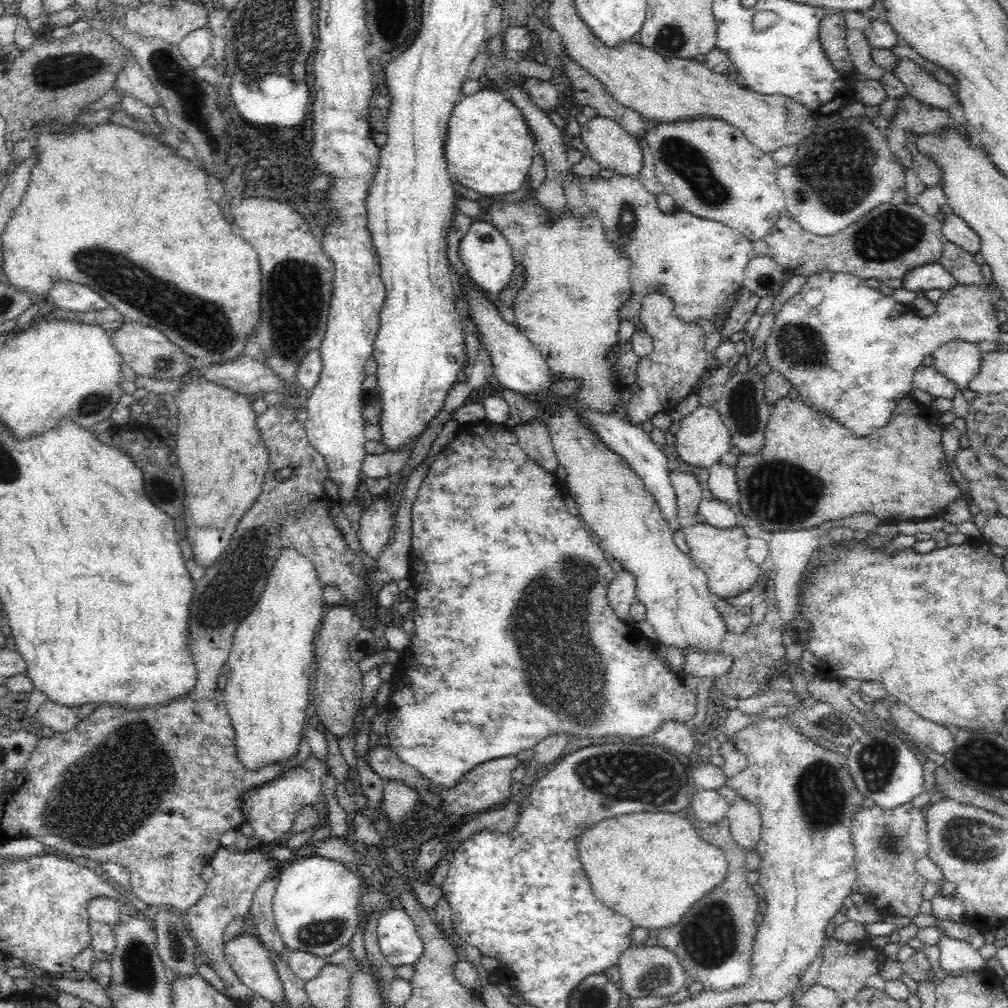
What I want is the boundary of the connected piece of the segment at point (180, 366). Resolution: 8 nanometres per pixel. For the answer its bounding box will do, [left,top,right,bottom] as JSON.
[110,319,190,380]

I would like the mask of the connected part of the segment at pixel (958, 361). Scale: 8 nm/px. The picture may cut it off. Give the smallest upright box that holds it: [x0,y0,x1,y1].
[931,340,982,391]

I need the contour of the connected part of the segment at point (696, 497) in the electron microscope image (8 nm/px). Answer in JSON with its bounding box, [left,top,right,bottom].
[670,470,702,523]

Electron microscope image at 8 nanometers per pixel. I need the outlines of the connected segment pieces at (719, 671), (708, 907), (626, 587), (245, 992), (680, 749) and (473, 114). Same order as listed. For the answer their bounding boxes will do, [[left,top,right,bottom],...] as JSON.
[[681,649,732,678],[653,815,761,992],[607,570,635,623],[182,847,272,1006],[654,720,695,756],[445,90,538,195]]

